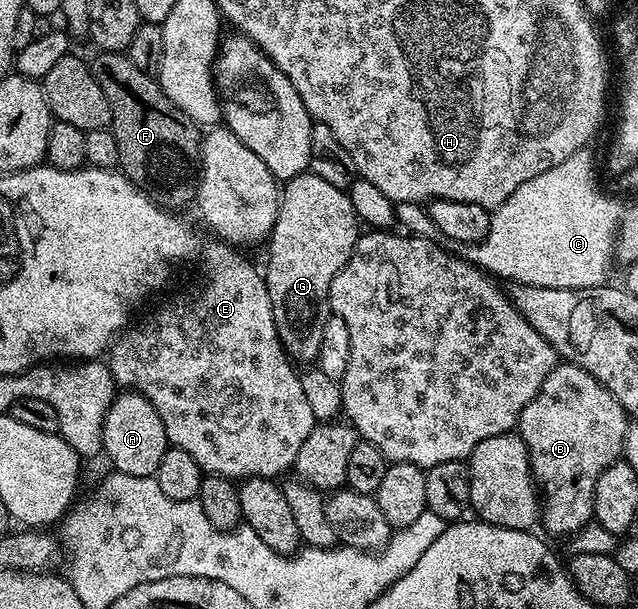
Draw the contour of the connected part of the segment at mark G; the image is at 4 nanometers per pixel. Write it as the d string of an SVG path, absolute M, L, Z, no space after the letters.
M310 170L283 181L278 218L272 227L272 235L266 240L268 268L265 267L263 273L264 281L268 284L270 306L274 310L274 326L278 330L278 338L282 342L284 351L293 361L301 360L304 366L319 361L322 330L326 330L326 322L330 315L328 306L330 282L334 274L338 274L338 270L346 266L361 235L361 220L356 216L349 193L345 189L330 186L330 182L318 178Z

